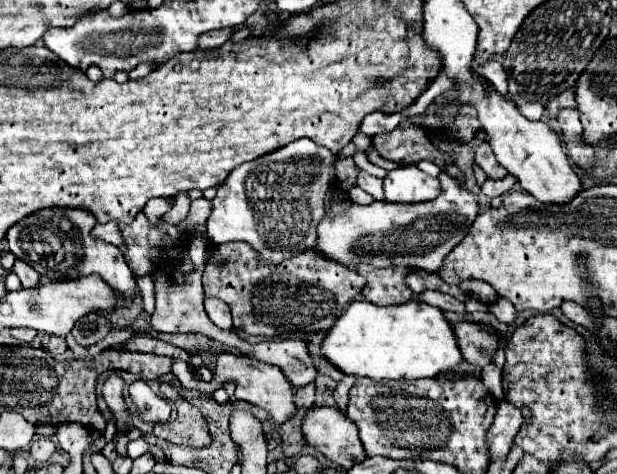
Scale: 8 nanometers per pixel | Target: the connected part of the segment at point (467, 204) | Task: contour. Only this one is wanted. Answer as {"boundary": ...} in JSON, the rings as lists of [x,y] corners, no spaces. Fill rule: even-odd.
{"boundary":[[[445,171],[439,173],[441,193],[423,203],[385,203],[353,205],[339,217],[323,217],[319,223],[317,251],[339,261],[351,269],[359,263],[373,263],[375,267],[411,265],[425,271],[437,271],[443,257],[467,235],[471,223],[479,215],[477,197]]]}

